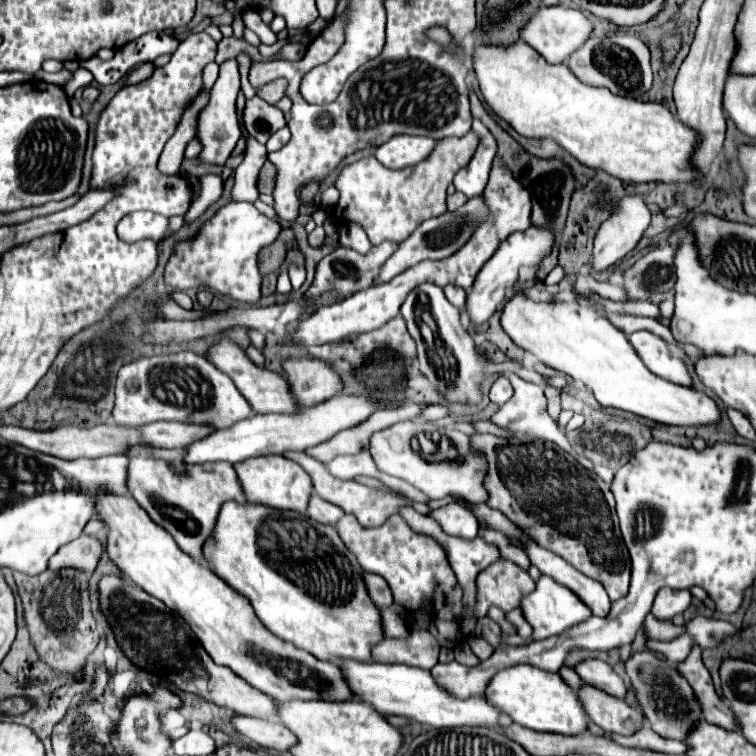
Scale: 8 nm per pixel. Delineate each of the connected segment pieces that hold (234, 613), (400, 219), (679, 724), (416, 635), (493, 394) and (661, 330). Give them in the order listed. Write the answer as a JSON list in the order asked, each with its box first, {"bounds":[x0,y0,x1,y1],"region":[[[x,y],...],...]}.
[{"bounds":[93,490,353,702],"region":[[[101,490],[93,496],[93,502],[97,508],[97,518],[107,528],[105,552],[111,562],[145,592],[179,612],[201,644],[205,642],[207,654],[217,664],[229,666],[251,686],[273,696],[275,700],[319,698],[343,702],[353,696],[335,662],[323,662],[265,630],[249,600],[225,584],[225,580],[221,580],[211,568],[185,554],[173,536],[155,524],[133,496],[117,496]]]},{"bounds":[333,132,477,244],"region":[[[469,132],[461,138],[439,140],[427,160],[405,170],[385,168],[375,156],[361,158],[345,166],[335,182],[335,186],[341,192],[341,198],[339,204],[333,208],[333,216],[337,220],[359,222],[367,232],[371,244],[381,244],[385,240],[399,244],[423,220],[447,212],[445,190],[453,182],[455,172],[467,164],[467,160],[473,156],[475,150],[477,150],[477,134]]]},{"bounds":[625,650,701,740],"region":[[[643,650],[625,660],[625,672],[637,692],[643,714],[649,720],[651,728],[663,738],[685,740],[689,728],[693,728],[693,724],[701,720],[701,706],[697,706],[697,698],[693,696],[689,684],[685,684],[685,680],[681,680],[681,676],[673,672],[673,662],[661,660],[653,652]]]},{"bounds":[371,628,439,670],"region":[[[409,628],[405,638],[383,638],[371,650],[371,660],[385,664],[407,664],[429,670],[437,664],[439,642],[423,628]]]},{"bounds":[489,376,513,404],"region":[[[499,376],[495,382],[493,382],[493,386],[491,386],[491,390],[489,390],[489,398],[491,398],[491,402],[495,402],[495,404],[505,404],[505,400],[509,400],[513,396],[513,388],[511,388],[511,382],[505,378],[505,376]]]},{"bounds":[609,314,677,344],"region":[[[609,314],[609,320],[611,320],[621,332],[625,332],[625,334],[629,334],[629,332],[637,332],[637,330],[649,330],[649,332],[657,334],[659,338],[663,338],[665,342],[673,342],[673,344],[677,344],[677,342],[673,340],[669,328],[663,326],[663,324],[659,324],[659,322],[653,320],[653,318],[627,316],[627,314]]]}]

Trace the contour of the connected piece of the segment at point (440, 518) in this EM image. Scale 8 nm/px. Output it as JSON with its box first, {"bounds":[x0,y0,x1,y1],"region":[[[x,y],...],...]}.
{"bounds":[427,502,479,540],"region":[[[451,502],[445,504],[441,508],[435,508],[427,514],[429,518],[433,518],[447,536],[457,536],[457,538],[465,538],[465,540],[473,540],[479,534],[479,522],[477,518],[461,508],[459,504]]]}

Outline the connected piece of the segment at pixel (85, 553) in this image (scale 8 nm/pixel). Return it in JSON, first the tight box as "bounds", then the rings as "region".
{"bounds":[49,536,103,574],"region":[[[79,536],[77,540],[65,544],[49,560],[49,570],[59,572],[63,568],[75,568],[85,574],[91,574],[103,554],[103,544],[93,536]]]}

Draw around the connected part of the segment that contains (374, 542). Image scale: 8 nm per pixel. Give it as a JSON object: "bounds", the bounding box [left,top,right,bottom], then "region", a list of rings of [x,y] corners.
{"bounds":[337,514,463,620],"region":[[[345,514],[337,522],[337,532],[345,546],[357,556],[357,562],[365,572],[379,574],[387,580],[393,598],[397,604],[407,610],[419,608],[423,598],[429,598],[433,614],[443,620],[459,620],[461,618],[461,596],[463,590],[457,584],[451,566],[447,564],[443,548],[437,544],[433,536],[413,532],[401,516],[389,516],[377,528],[365,528],[357,522],[353,514]]]}

